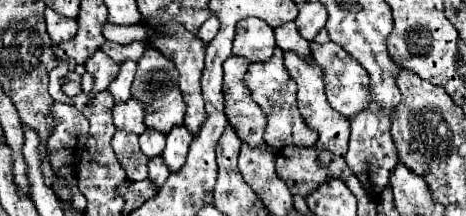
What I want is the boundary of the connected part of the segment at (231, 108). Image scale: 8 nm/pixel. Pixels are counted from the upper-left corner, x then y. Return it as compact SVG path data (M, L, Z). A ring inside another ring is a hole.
M228 57L226 63L224 63L224 109L226 109L226 117L230 121L230 125L236 129L238 137L242 141L246 141L248 145L264 145L264 129L266 129L266 117L262 113L262 109L258 109L258 105L252 101L250 93L246 91L246 85L244 85L244 75L246 75L246 69L248 69L250 61L246 61L244 57Z

